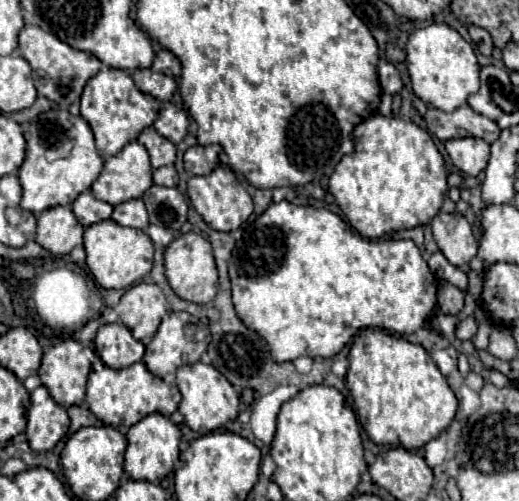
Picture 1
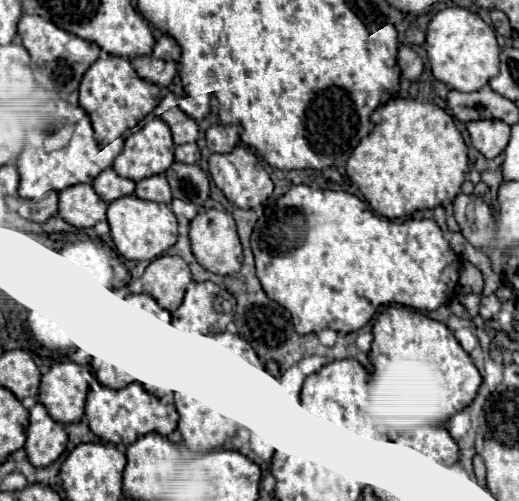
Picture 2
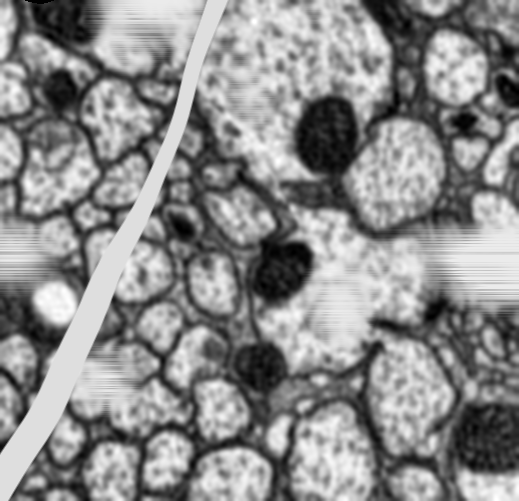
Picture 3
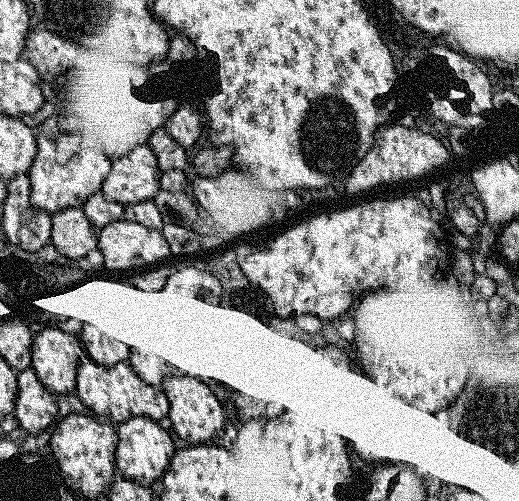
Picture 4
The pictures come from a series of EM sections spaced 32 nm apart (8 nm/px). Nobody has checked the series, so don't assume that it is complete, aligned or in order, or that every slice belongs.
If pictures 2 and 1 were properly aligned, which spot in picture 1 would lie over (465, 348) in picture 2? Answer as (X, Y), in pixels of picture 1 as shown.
(443, 372)

